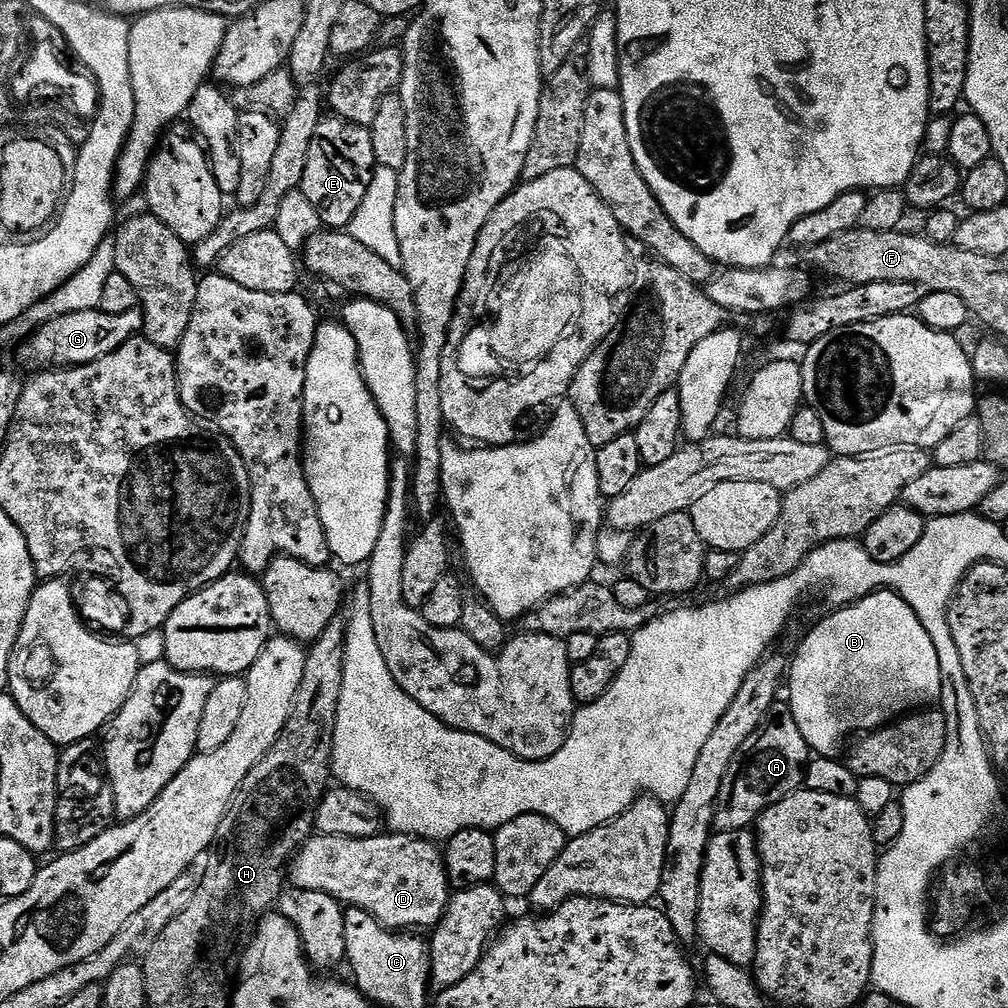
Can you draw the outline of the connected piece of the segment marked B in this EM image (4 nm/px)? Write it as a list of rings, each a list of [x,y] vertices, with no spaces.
[[[877,590],[856,604],[832,610],[804,636],[796,657],[791,657],[786,673],[786,707],[792,713],[802,738],[817,757],[832,758],[847,736],[867,734],[899,720],[901,716],[939,705],[942,694],[942,666],[938,666],[938,650],[926,634],[926,626],[918,622],[918,614],[897,592]]]

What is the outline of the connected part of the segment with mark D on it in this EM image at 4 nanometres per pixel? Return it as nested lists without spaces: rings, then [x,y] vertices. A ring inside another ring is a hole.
[[[381,834],[361,840],[313,835],[312,839],[307,840],[304,847],[296,853],[290,865],[290,884],[300,892],[318,890],[330,894],[345,906],[366,910],[379,924],[393,930],[435,928],[436,923],[443,918],[450,899],[448,871],[444,865],[443,851],[431,840],[399,834]]]

